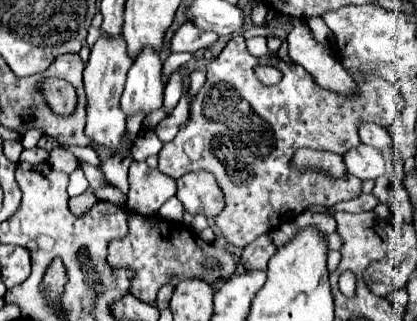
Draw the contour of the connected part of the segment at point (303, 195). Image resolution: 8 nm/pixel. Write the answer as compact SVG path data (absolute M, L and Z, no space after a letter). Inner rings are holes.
M235 34L223 52L207 64L207 80L205 86L197 92L189 118L185 124L181 124L177 136L163 146L159 152L159 170L171 178L181 178L187 172L195 170L207 170L215 176L219 188L225 194L225 208L215 218L217 228L227 238L229 244L245 248L251 244L257 236L275 230L279 224L293 220L309 206L333 206L341 200L351 200L361 194L361 180L355 176L345 176L341 180L329 180L323 176L315 176L313 172L297 174L289 168L289 160L295 150L299 148L315 148L315 150L329 150L335 154L345 154L349 148L355 148L361 143L357 136L357 124L361 120L381 124L383 128L389 128L389 124L399 114L399 92L381 82L381 80L369 80L359 82L361 94L357 98L345 98L335 92L323 90L315 84L313 76L307 76L307 72L297 64L285 64L281 60L275 60L273 56L255 58L249 54L245 46L245 38L241 34ZM257 64L273 64L283 72L283 80L277 86L263 86L255 80L253 68Z

